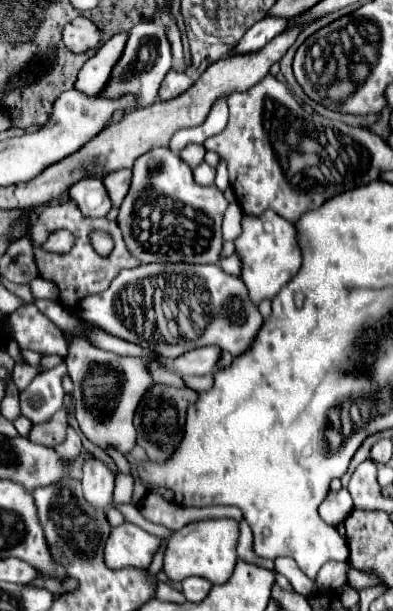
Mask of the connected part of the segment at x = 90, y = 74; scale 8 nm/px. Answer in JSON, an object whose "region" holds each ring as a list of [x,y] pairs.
{"region":[[[127,32],[115,34],[111,40],[107,40],[97,50],[97,54],[93,58],[89,58],[83,64],[79,78],[77,78],[77,84],[75,84],[75,88],[79,92],[85,92],[87,96],[95,96],[95,92],[99,94],[109,84],[113,66],[117,64],[117,60],[121,60],[127,36],[129,36]]]}

